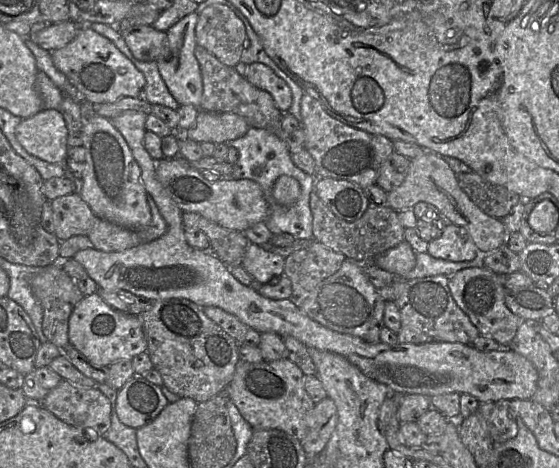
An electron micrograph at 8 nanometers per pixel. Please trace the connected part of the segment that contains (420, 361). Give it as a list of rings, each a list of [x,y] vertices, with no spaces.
[[[127,111],[111,118],[110,122],[121,133],[134,159],[138,163],[141,170],[141,181],[146,192],[157,204],[159,212],[166,221],[167,231],[163,236],[150,243],[142,243],[124,251],[103,252],[94,248],[88,248],[77,252],[73,259],[84,267],[88,276],[97,284],[98,290],[125,290],[151,301],[187,299],[200,307],[219,307],[236,316],[242,323],[260,333],[273,332],[282,337],[291,336],[305,344],[308,348],[340,354],[358,367],[364,375],[388,386],[395,395],[420,394],[432,398],[441,394],[459,393],[469,394],[480,403],[485,403],[505,399],[529,400],[535,394],[538,382],[538,372],[535,366],[524,356],[509,348],[481,352],[472,345],[462,343],[398,343],[395,345],[383,342],[369,343],[359,337],[339,333],[314,321],[300,309],[301,300],[273,300],[266,298],[258,291],[239,282],[233,276],[231,269],[211,251],[202,251],[188,245],[182,222],[183,212],[158,181],[156,177],[156,161],[149,155],[144,146],[144,135],[147,131],[145,128],[147,115],[140,111]]]

